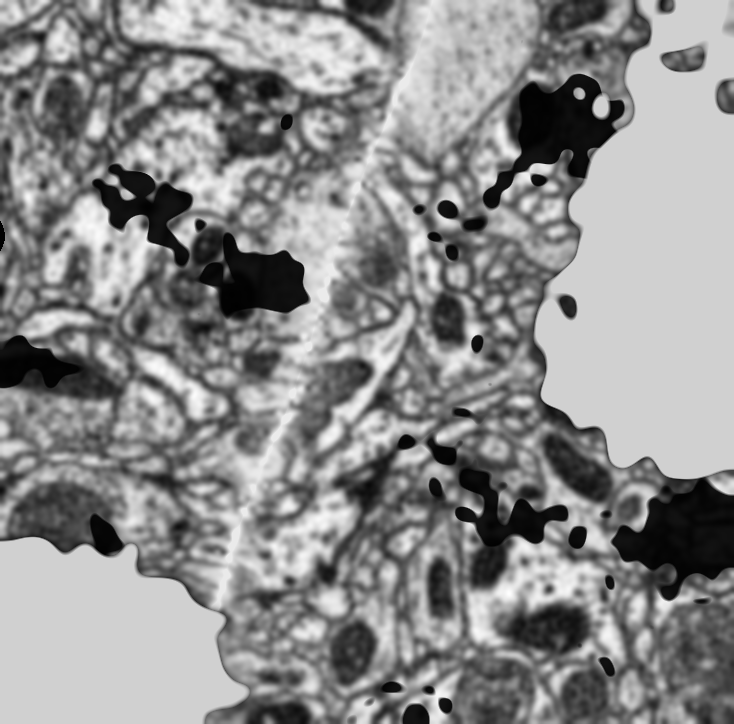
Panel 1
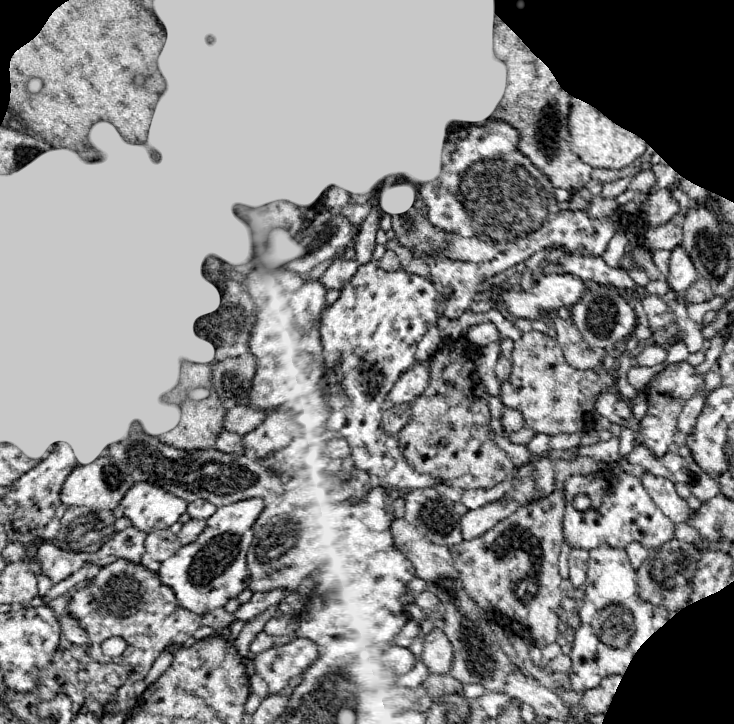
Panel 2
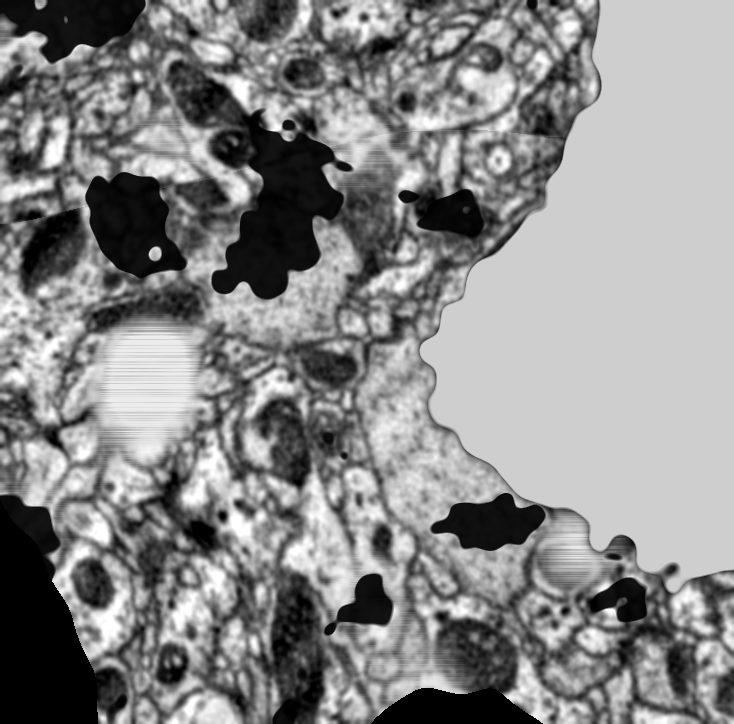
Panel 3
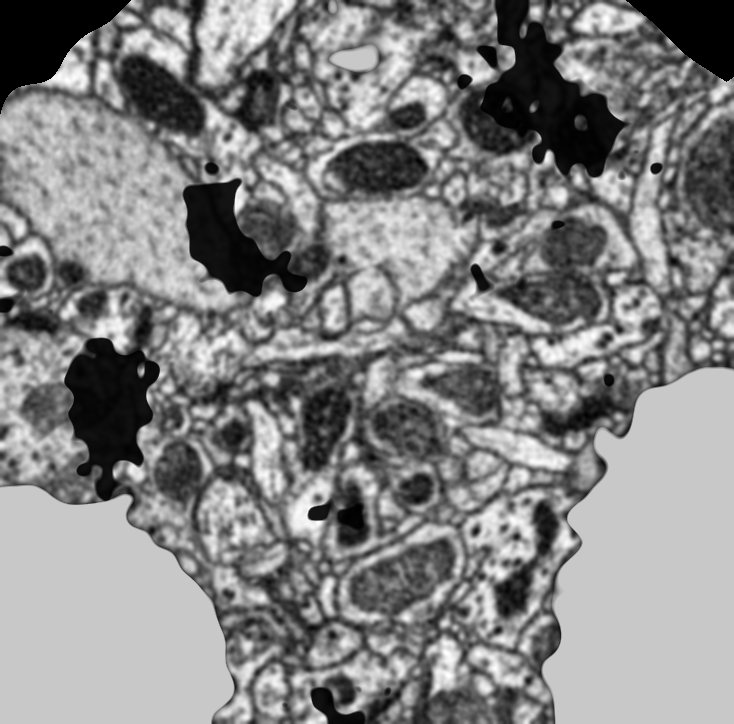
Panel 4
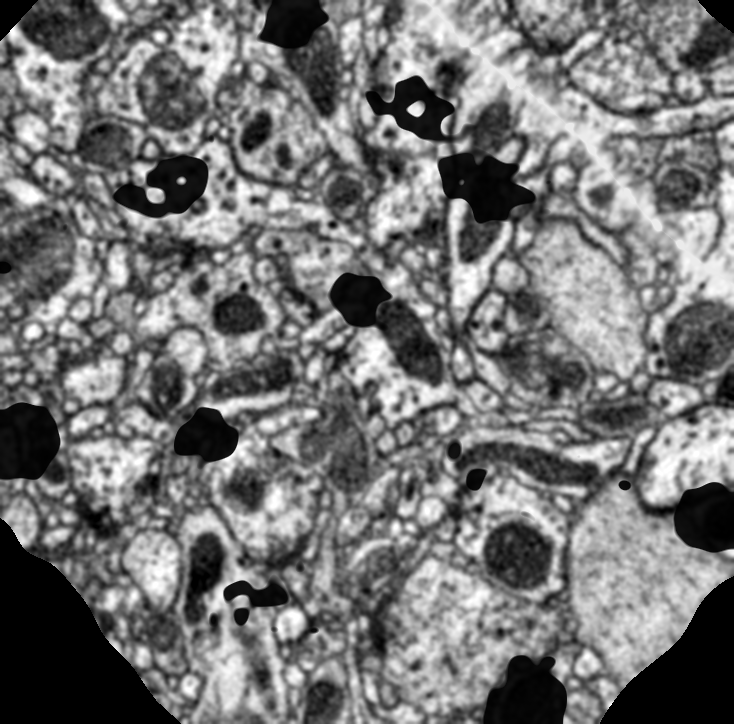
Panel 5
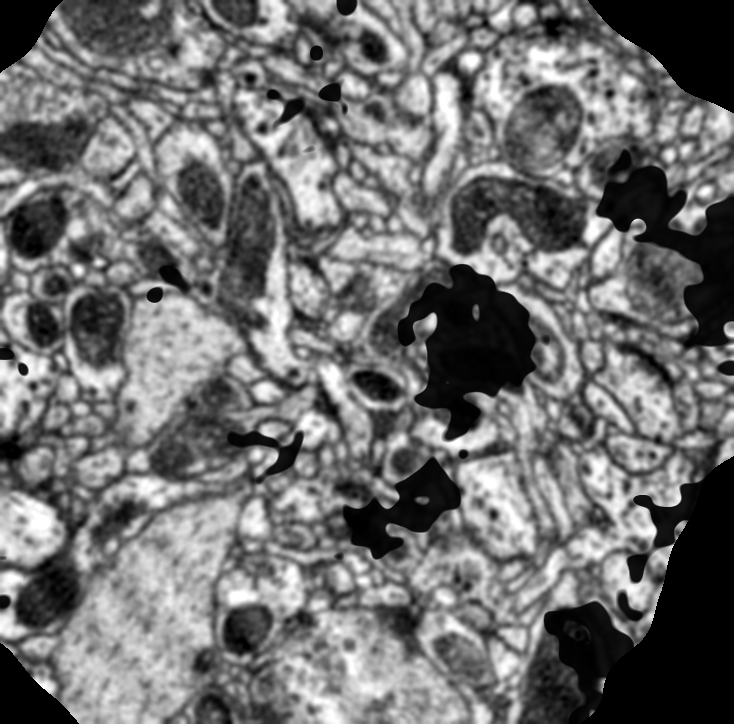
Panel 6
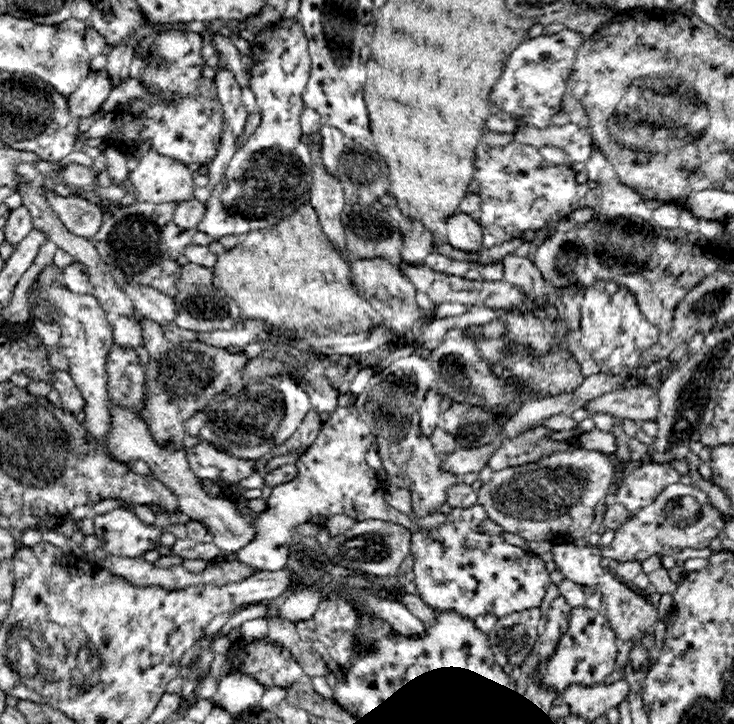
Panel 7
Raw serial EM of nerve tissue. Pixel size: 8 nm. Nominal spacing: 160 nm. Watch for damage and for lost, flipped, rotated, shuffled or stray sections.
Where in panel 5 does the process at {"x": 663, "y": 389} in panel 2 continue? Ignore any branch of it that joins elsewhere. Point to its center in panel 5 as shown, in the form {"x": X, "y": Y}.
{"x": 118, "y": 275}

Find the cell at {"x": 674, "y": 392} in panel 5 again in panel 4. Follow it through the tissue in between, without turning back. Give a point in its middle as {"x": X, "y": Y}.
{"x": 306, "y": 208}

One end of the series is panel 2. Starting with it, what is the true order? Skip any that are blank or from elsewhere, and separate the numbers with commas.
2, 5, 1, 6, 4, 7, 3

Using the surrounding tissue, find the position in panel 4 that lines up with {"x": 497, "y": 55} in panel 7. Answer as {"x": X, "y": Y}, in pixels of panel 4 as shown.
{"x": 107, "y": 276}

